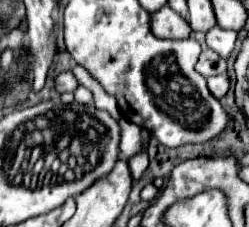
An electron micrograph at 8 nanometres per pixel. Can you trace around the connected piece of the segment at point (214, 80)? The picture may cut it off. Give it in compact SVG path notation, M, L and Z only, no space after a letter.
M222 73L222 75L214 75L214 77L208 77L208 89L212 91L212 95L214 95L216 99L222 97L222 95L228 91L228 83L230 83L230 79L228 79L226 73Z

